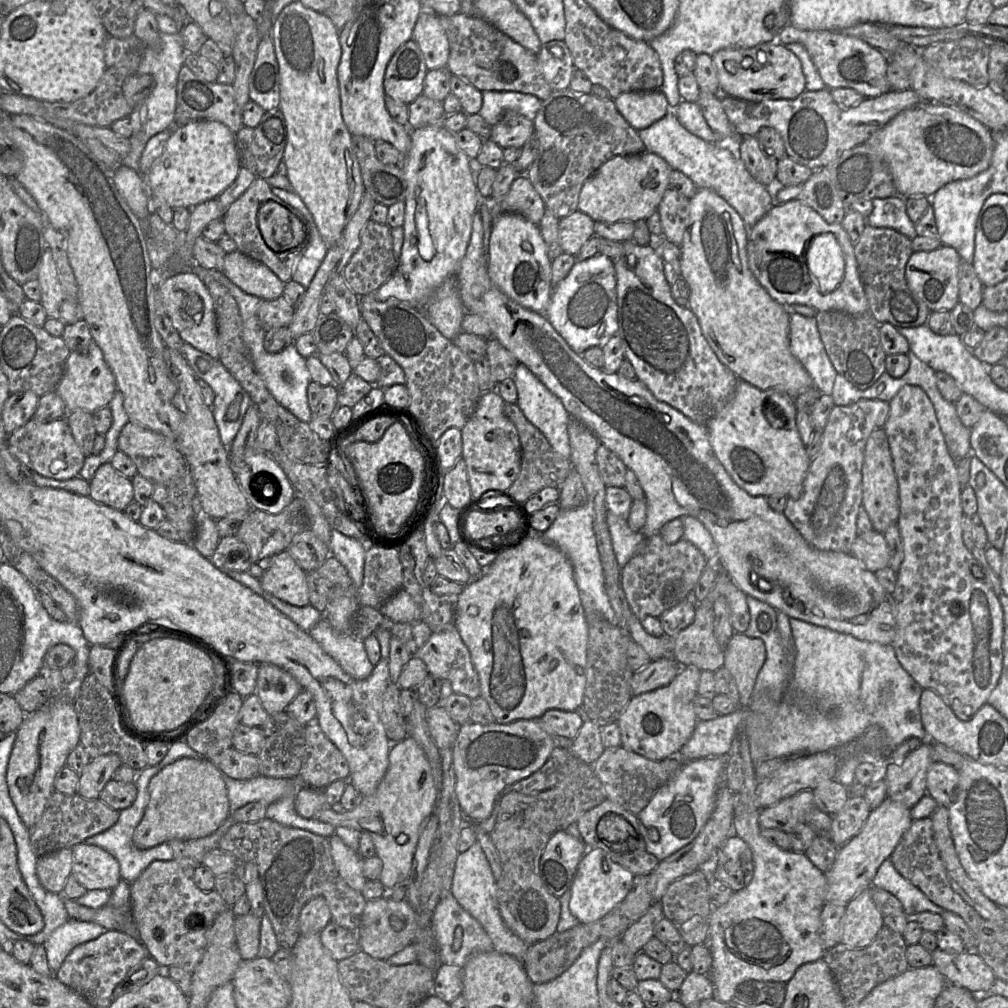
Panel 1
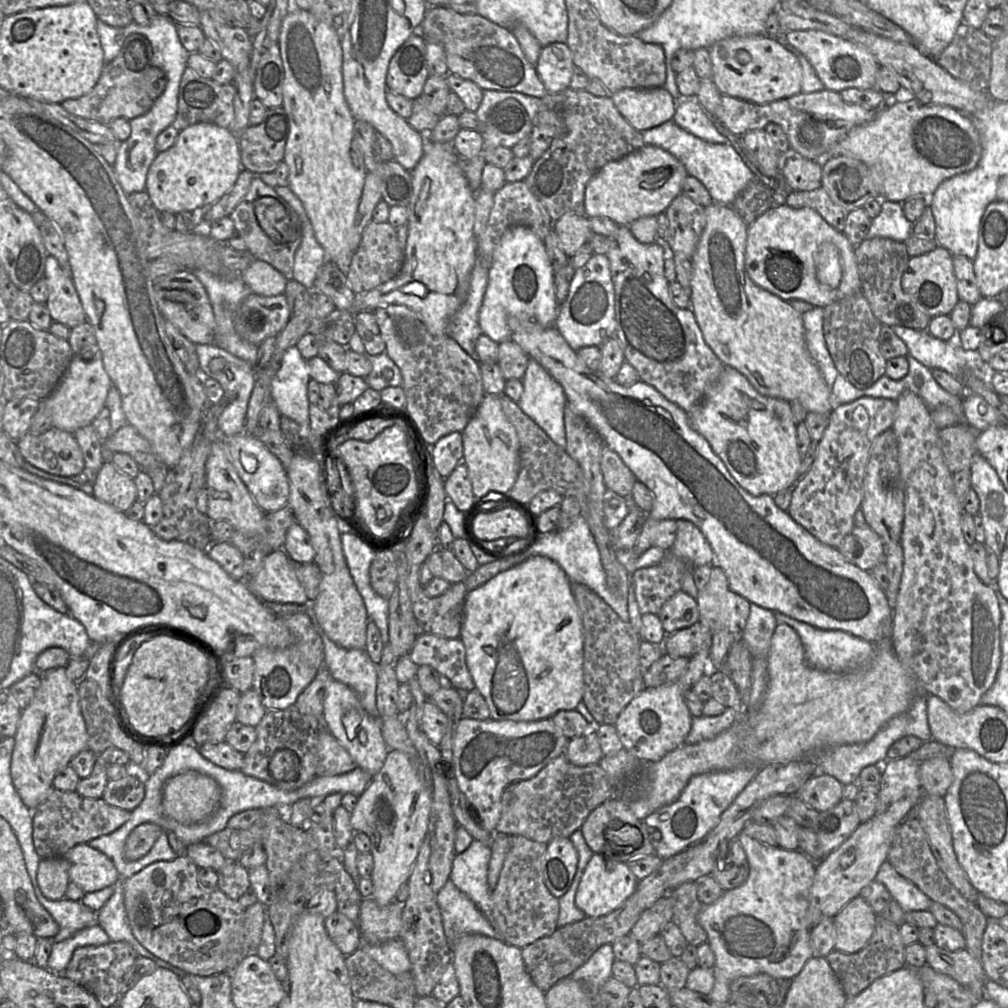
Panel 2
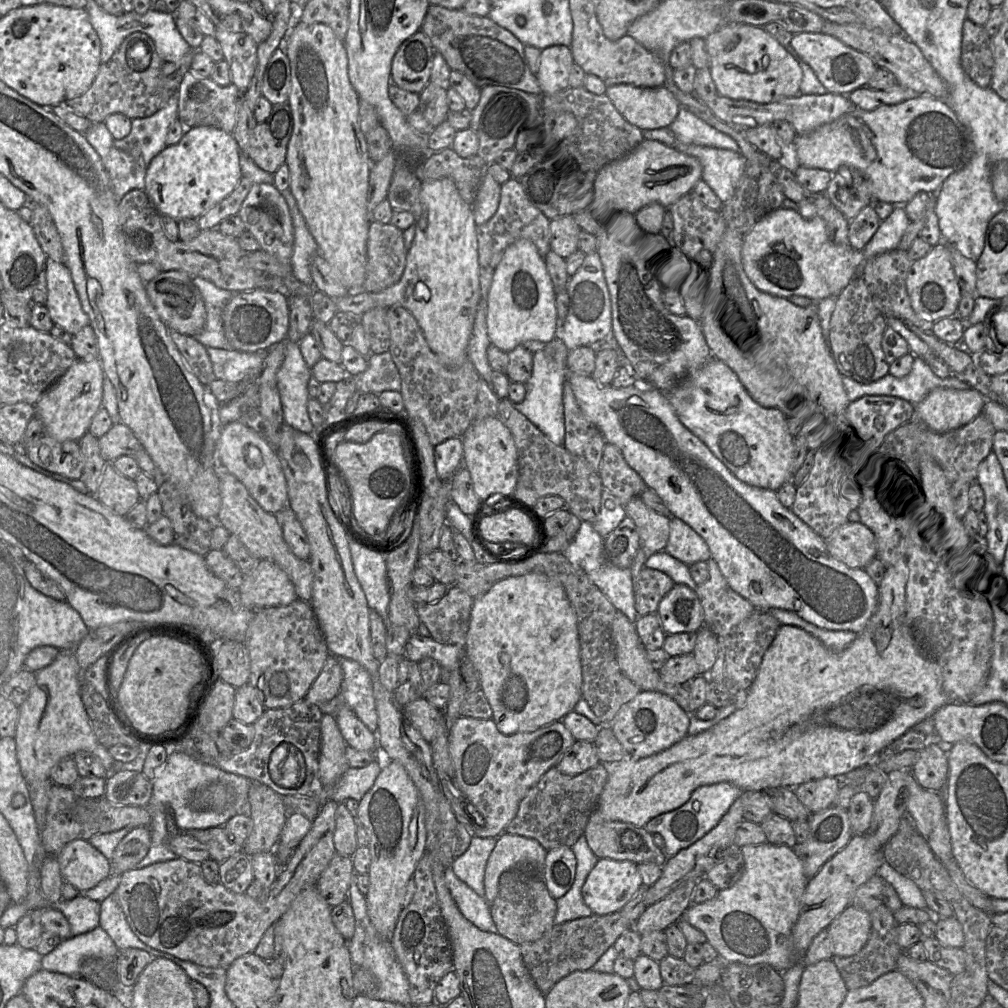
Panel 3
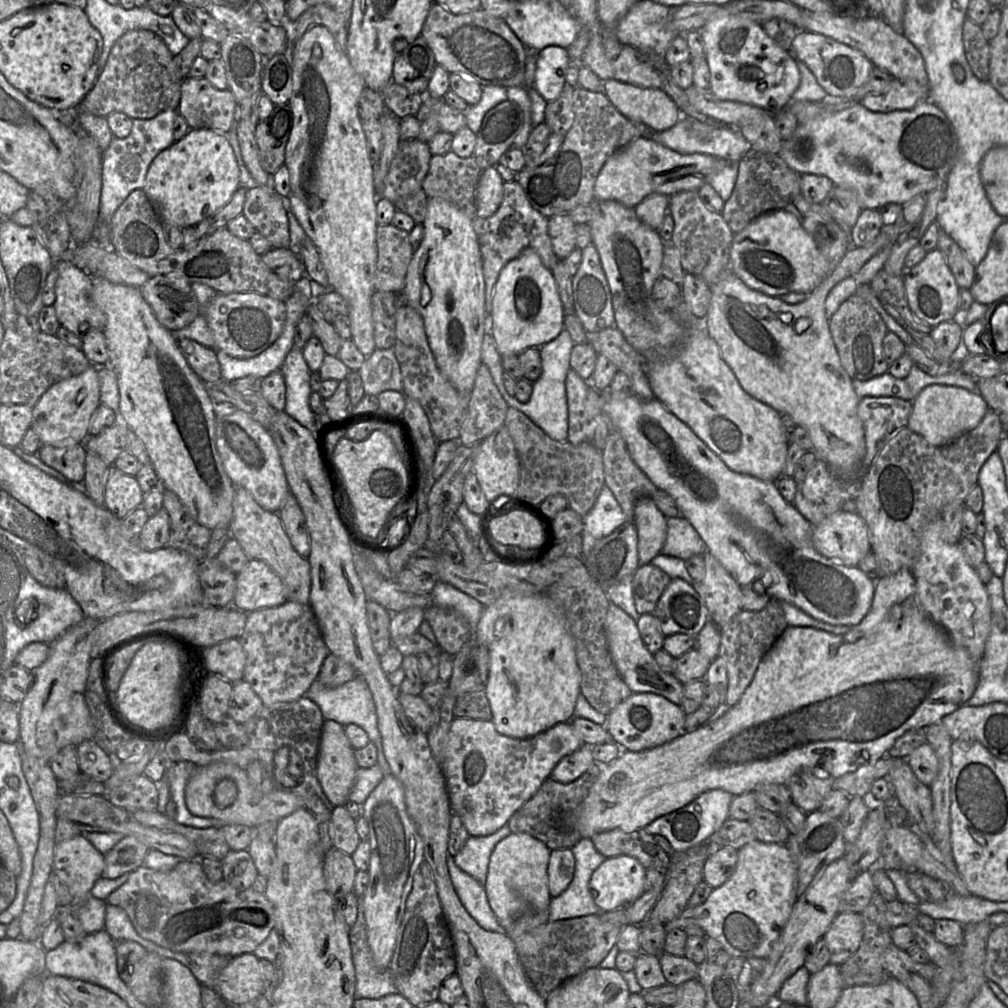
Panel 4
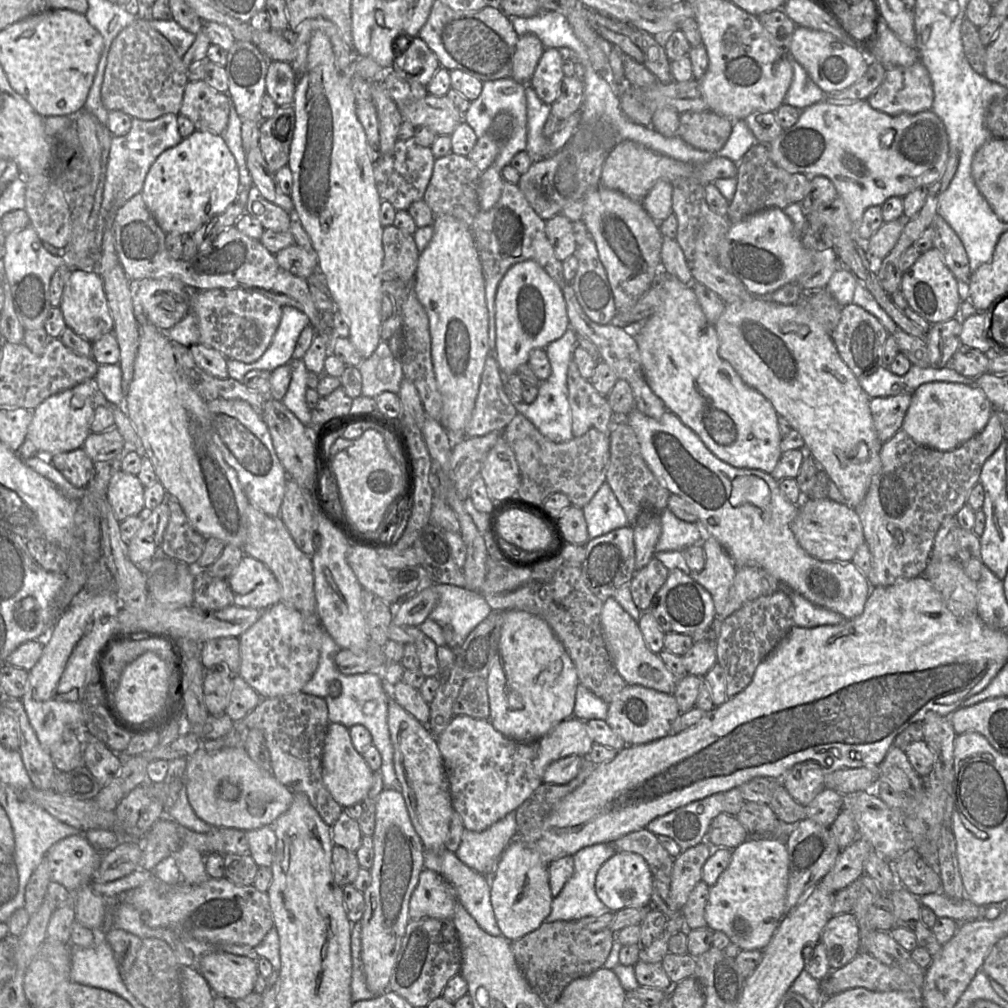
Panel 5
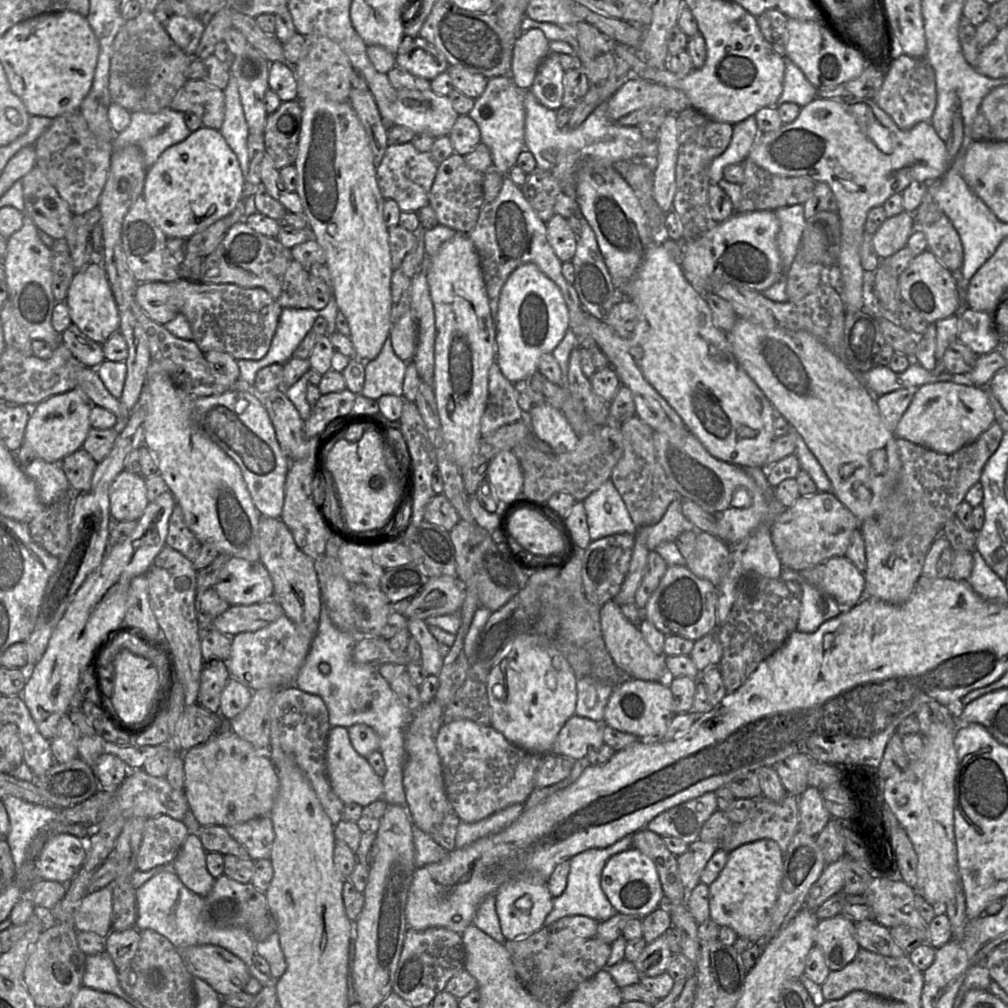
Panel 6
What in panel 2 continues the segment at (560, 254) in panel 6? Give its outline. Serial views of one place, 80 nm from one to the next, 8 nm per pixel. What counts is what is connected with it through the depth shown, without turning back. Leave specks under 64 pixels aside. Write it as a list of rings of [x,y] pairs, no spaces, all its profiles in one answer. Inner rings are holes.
[[[565,214],[555,221],[552,227],[557,234],[559,247],[569,258],[587,243],[592,233],[586,215]]]

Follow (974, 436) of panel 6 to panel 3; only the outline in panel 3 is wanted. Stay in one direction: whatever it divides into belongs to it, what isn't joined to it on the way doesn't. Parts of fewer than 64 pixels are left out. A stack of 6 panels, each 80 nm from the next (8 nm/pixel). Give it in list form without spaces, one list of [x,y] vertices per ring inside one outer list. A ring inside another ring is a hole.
[[[935,388],[915,405],[915,418],[928,429],[944,433],[974,420],[982,413],[985,401],[975,389]]]

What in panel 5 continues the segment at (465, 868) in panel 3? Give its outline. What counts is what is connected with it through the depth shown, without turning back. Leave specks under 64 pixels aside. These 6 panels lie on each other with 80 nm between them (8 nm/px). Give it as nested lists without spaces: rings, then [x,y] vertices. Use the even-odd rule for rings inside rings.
[[[515,812],[507,814],[487,829],[476,832],[465,829],[457,857],[473,870],[490,877],[506,847],[517,839]]]

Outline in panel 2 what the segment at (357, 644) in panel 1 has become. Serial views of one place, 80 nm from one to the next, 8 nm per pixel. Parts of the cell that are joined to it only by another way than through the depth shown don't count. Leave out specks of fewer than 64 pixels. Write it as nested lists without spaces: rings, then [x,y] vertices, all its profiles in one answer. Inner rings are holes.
[[[321,634],[324,667],[333,679],[350,687],[358,696],[363,709],[379,718],[376,706],[378,666],[369,658],[365,649],[345,649]]]

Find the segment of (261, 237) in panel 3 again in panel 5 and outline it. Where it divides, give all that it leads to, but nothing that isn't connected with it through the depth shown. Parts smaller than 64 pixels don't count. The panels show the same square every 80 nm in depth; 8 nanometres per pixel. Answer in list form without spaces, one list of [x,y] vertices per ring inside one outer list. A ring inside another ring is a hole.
[[[252,185],[249,188],[247,199],[245,213],[257,220],[265,230],[275,232],[290,231],[291,214],[280,206],[268,201],[256,186]]]

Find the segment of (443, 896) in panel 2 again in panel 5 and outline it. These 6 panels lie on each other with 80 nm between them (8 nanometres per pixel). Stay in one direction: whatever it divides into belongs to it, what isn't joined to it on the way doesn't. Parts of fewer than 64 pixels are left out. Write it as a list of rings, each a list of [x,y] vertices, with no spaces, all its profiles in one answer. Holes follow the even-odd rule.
[[[445,849],[439,854],[425,851],[424,867],[441,874],[454,888],[458,901],[466,908],[479,926],[492,936],[503,936],[498,927],[491,904],[490,877],[464,864],[456,853]]]

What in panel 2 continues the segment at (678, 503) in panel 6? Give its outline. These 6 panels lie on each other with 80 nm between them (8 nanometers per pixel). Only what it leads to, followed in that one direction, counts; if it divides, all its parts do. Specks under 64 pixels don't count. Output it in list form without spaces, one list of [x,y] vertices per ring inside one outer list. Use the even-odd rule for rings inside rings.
[[[676,520],[677,531],[669,550],[691,567],[714,565],[714,552],[699,528],[688,520]]]

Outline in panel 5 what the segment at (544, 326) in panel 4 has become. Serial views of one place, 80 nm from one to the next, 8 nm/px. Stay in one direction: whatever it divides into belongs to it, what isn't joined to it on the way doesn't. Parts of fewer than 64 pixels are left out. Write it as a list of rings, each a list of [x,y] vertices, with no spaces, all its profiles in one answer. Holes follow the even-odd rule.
[[[534,260],[511,266],[501,279],[495,298],[495,358],[502,372],[515,374],[529,354],[561,338],[570,326],[562,288]]]

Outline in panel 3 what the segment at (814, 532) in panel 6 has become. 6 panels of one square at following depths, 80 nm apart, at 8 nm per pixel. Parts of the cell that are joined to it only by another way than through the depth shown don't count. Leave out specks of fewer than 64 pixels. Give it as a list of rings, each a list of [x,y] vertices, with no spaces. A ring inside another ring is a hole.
[[[848,521],[825,539],[829,553],[851,568],[862,568],[877,556],[874,533],[862,522]]]

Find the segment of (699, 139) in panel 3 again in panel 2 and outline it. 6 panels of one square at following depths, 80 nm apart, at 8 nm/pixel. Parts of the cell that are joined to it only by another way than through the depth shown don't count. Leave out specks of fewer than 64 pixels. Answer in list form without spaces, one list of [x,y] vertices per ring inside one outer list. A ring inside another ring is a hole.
[[[680,95],[673,120],[682,129],[705,141],[729,143],[717,129],[717,121],[702,108],[696,98],[684,98]]]

